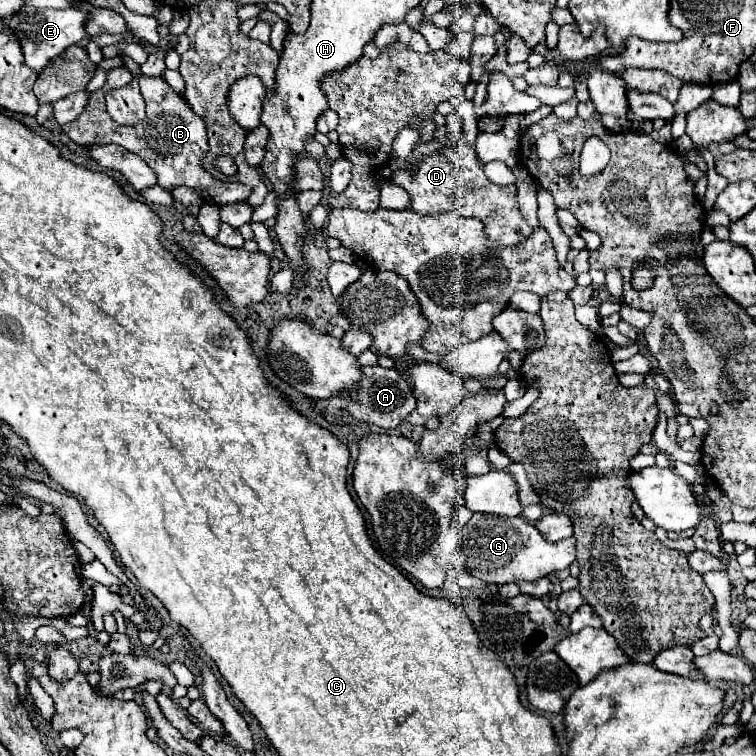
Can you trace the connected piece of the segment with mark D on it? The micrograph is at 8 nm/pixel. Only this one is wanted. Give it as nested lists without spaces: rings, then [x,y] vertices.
[[[446,146],[436,154],[424,156],[408,170],[396,170],[390,178],[410,194],[410,208],[418,214],[444,214],[458,210],[464,217],[480,218],[486,226],[486,236],[502,246],[516,246],[532,234],[532,228],[518,210],[516,186],[494,186],[482,172],[482,164],[472,146]]]

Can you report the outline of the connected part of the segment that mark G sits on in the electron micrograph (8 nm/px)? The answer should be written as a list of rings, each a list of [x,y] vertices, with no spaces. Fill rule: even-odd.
[[[472,514],[470,522],[462,528],[460,536],[462,536],[460,554],[464,568],[472,576],[488,584],[502,586],[518,580],[538,580],[556,570],[568,568],[576,560],[574,538],[550,544],[542,538],[538,528],[532,526],[524,516],[498,518],[496,514]]]

